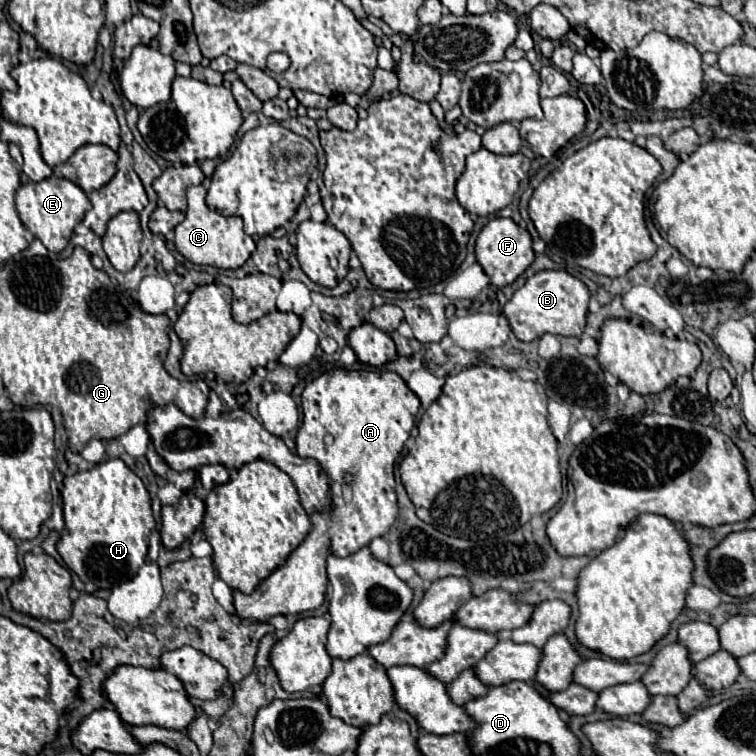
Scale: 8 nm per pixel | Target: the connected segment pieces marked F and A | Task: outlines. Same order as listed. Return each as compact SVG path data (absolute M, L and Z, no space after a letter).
M501 216L493 218L483 226L483 230L477 236L475 256L477 256L477 262L483 266L485 274L491 278L493 286L497 286L497 288L507 286L519 274L523 274L525 268L533 262L531 236L525 228L519 228L511 218L501 218Z
M339 368L333 372L325 372L319 378L315 378L301 396L301 408L303 408L303 422L297 432L295 444L297 454L301 458L315 458L325 474L329 476L329 490L333 496L333 512L331 514L313 514L313 530L307 534L307 538L301 542L297 550L291 552L287 562L277 568L267 580L259 584L259 588L253 594L243 594L239 590L233 592L233 606L235 614L241 620L249 622L265 622L277 614L301 614L307 610L315 610L325 600L325 586L327 586L327 556L329 550L335 550L337 556L349 556L369 544L373 538L383 536L391 524L397 518L397 496L395 496L395 462L411 436L415 414L419 412L419 398L417 394L407 386L407 382L391 372L391 370L347 370Z

